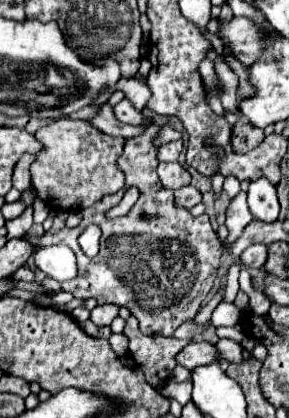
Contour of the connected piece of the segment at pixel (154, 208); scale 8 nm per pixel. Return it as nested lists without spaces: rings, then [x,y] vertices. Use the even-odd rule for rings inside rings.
[[[149,125],[141,135],[131,137],[131,139],[125,141],[123,155],[119,157],[119,169],[125,173],[124,187],[119,193],[107,195],[99,203],[87,207],[87,211],[81,211],[83,213],[83,221],[75,229],[65,227],[59,233],[47,233],[47,235],[43,235],[42,237],[25,235],[25,239],[36,247],[67,245],[67,247],[71,247],[75,251],[75,255],[77,255],[77,277],[73,281],[61,283],[61,289],[63,291],[69,291],[69,293],[73,293],[75,297],[81,297],[81,299],[95,297],[99,305],[113,303],[117,307],[127,307],[131,311],[131,315],[137,317],[139,329],[143,333],[171,337],[173,331],[181,323],[191,321],[197,315],[203,299],[207,297],[207,293],[213,287],[213,281],[217,277],[217,269],[219,269],[219,261],[221,261],[221,253],[223,253],[225,245],[219,241],[217,233],[213,233],[213,227],[211,227],[207,215],[201,215],[201,217],[193,219],[187,209],[175,207],[173,191],[169,191],[169,189],[165,189],[161,185],[161,181],[157,177],[157,171],[155,171],[159,161],[157,161],[157,147],[153,145],[153,137],[157,133],[159,133],[159,127]],[[132,186],[137,187],[141,195],[139,195],[139,201],[129,211],[129,215],[119,217],[119,219],[107,219],[105,217],[105,211],[111,209],[113,205],[117,205],[121,201],[121,197],[123,197],[125,191]],[[89,223],[95,223],[101,229],[105,229],[103,239],[101,239],[101,251],[93,259],[87,257],[79,249],[79,243],[77,243],[77,237],[83,233],[83,229]]]

